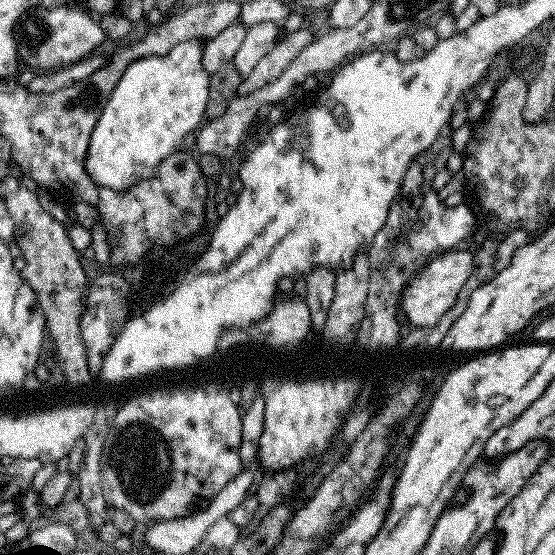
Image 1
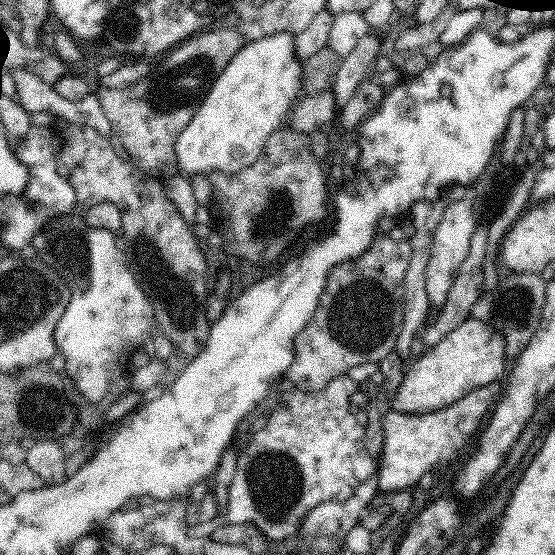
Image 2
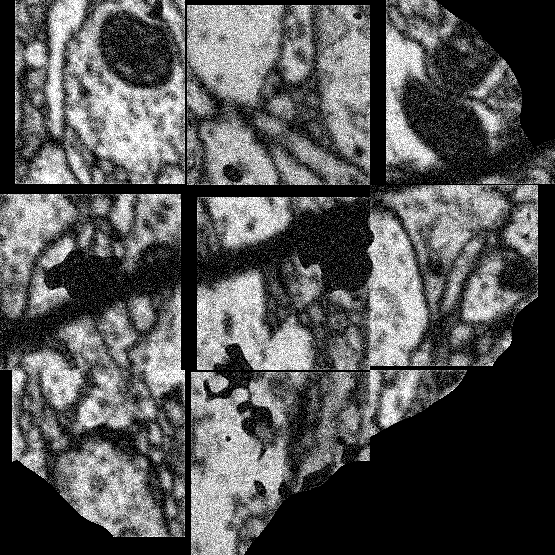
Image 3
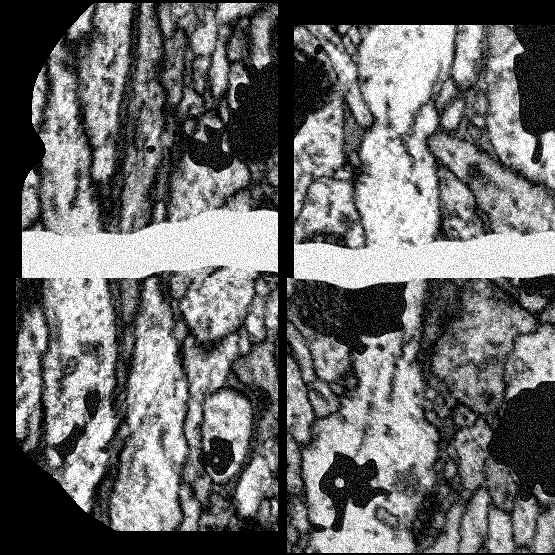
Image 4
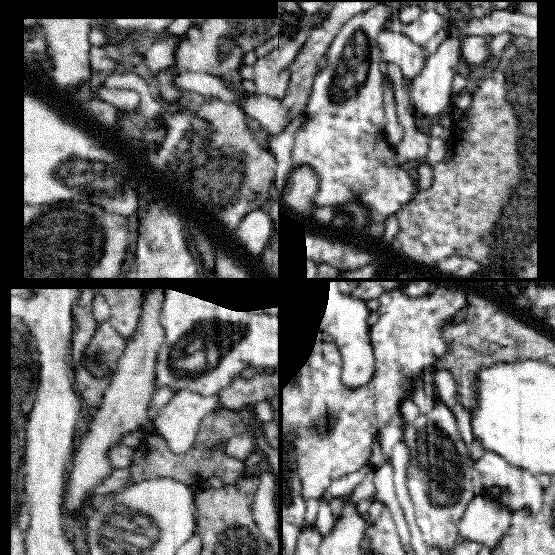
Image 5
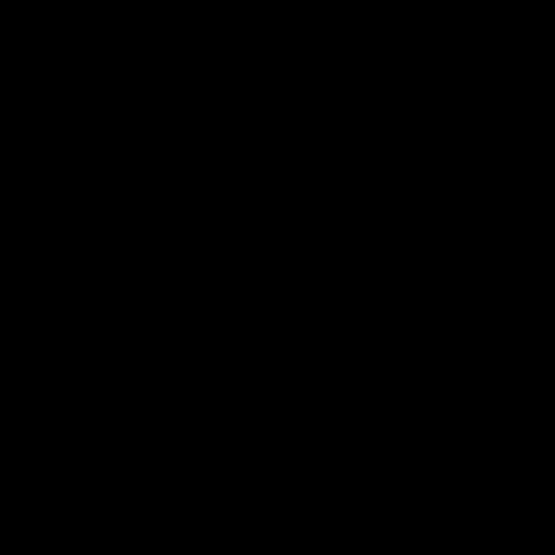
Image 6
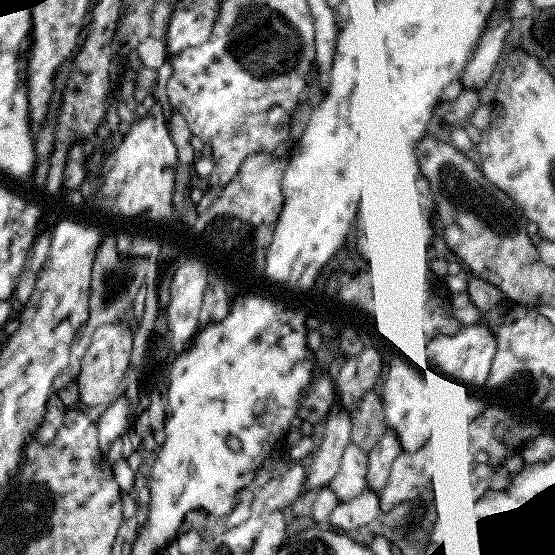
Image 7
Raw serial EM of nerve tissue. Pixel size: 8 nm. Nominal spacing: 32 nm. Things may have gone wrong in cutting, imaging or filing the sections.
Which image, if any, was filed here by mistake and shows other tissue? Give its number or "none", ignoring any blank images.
5

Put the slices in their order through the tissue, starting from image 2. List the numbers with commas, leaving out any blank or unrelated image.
2, 7, 4, 1, 3

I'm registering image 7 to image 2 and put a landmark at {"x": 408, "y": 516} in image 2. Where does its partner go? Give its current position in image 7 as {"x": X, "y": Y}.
{"x": 117, "y": 95}

